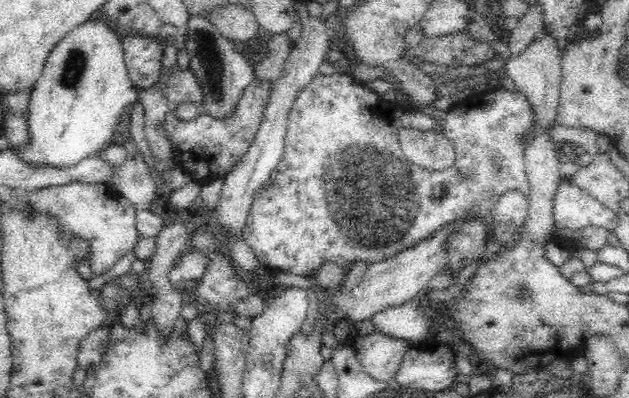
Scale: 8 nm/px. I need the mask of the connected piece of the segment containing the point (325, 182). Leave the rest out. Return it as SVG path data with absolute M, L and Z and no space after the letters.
M334 72L328 75L321 73L315 75L313 81L309 81L309 85L305 85L293 101L293 107L289 109L289 115L287 115L287 123L284 157L281 158L279 166L271 173L268 181L254 194L252 207L247 217L246 229L242 235L245 243L253 248L257 261L270 268L309 276L325 261L336 262L340 267L351 261L364 261L367 264L383 261L383 259L393 257L402 250L425 241L427 237L435 234L437 229L443 229L449 223L457 223L459 219L467 217L467 214L471 214L472 217L473 214L476 214L478 218L491 219L491 210L494 209L495 203L503 196L503 193L507 191L519 191L525 198L530 195L523 149L526 147L526 135L534 125L533 108L527 102L527 96L519 91L511 92L505 88L499 88L498 90L488 89L481 93L473 93L443 116L443 122L438 126L438 130L454 142L456 150L456 163L444 171L431 172L429 169L411 164L411 161L404 157L398 135L403 129L414 127L419 129L419 119L415 117L414 109L400 106L395 101L383 100L381 96L364 88L362 82L349 78L347 74Z

